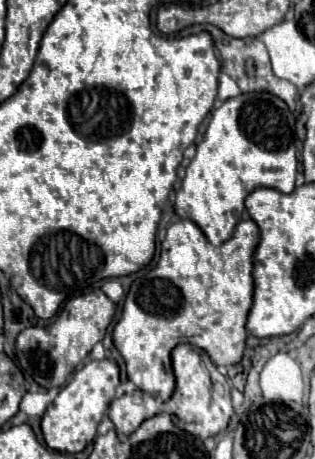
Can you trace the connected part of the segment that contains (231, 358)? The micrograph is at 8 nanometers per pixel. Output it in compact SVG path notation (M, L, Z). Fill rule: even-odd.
M176 220L170 224L170 228L166 230L166 238L162 240L162 258L158 260L156 268L144 278L142 286L144 288L130 288L130 292L126 294L126 300L124 300L124 308L122 308L122 316L120 316L120 322L114 326L114 346L118 348L118 352L122 354L124 362L126 362L126 370L128 370L128 380L134 382L134 386L138 390L142 390L144 394L150 394L152 398L158 398L158 400L168 400L174 392L174 372L172 372L172 362L170 362L170 352L174 350L176 344L192 344L192 346L198 346L200 350L204 350L212 362L216 366L230 366L230 364L238 364L242 360L242 354L244 354L244 348L246 348L246 318L248 318L248 310L252 306L252 294L254 294L254 280L252 280L252 254L254 254L254 248L258 244L258 238L260 238L260 232L258 232L258 226L252 222L252 220L244 220L244 222L238 222L236 228L234 228L234 236L230 240L226 240L224 244L220 246L212 246L206 236L202 234L202 230L190 222L190 220Z

